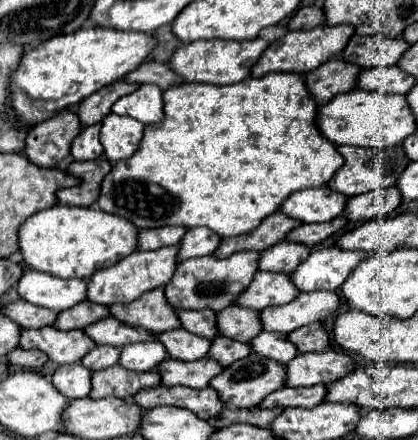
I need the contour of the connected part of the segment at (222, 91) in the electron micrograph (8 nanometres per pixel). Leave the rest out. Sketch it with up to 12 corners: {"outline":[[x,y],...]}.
{"outline":[[299,73],[163,93],[97,207],[253,231],[343,165]]}

